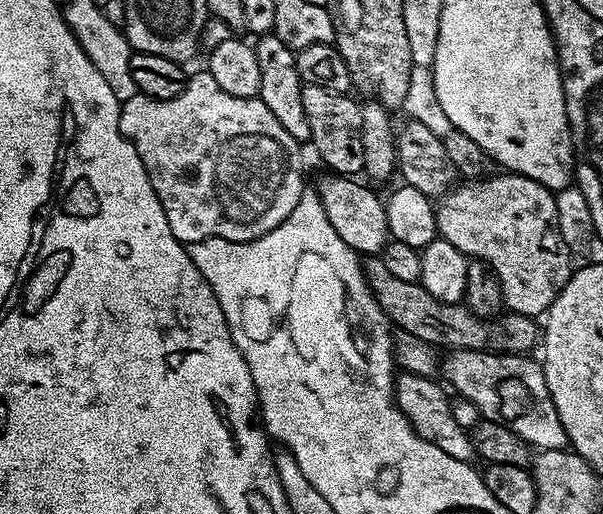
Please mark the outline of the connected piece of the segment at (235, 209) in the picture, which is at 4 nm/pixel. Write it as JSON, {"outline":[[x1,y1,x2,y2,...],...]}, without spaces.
{"outline":[[208,72,188,79,185,91,174,98,152,98,143,93,131,96,121,104,119,128,143,160,151,188,167,212,167,224,175,232,175,240,198,242,222,238,232,242,250,242,271,232,299,204,299,196,307,189,305,166,301,163,302,143,297,142,275,120,275,115,260,96,240,98,223,92]]}

